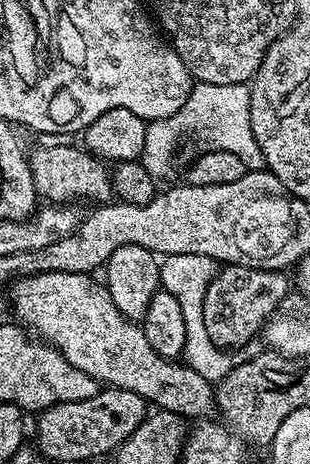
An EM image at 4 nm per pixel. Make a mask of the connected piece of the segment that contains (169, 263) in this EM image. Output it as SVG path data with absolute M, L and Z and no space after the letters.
M176 254L175 256L165 257L161 261L161 287L180 302L180 310L184 310L184 330L186 331L186 341L182 356L185 363L190 365L197 374L202 374L204 378L211 382L221 382L225 376L232 374L232 370L240 363L239 357L233 351L218 348L212 338L208 338L208 326L204 326L204 294L212 282L216 271L216 263L212 257L202 257L200 254Z

